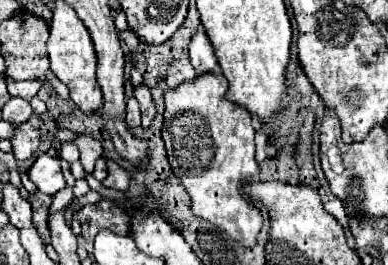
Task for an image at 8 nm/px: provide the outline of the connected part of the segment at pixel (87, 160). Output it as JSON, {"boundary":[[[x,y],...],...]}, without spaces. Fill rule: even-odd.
{"boundary":[[[81,134],[81,136],[75,140],[75,144],[77,144],[79,152],[81,152],[79,162],[83,164],[85,172],[87,172],[87,174],[91,174],[91,172],[93,172],[95,162],[103,156],[103,148],[101,148],[101,144],[99,144],[95,138],[87,136],[87,134]]]}

